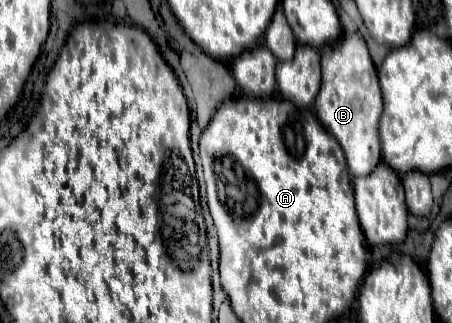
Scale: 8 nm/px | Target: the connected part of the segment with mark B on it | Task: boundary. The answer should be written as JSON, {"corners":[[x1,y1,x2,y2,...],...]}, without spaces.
{"corners":[[357,33,343,35,335,49,321,51,321,67,323,83,315,101,317,117,343,147,349,173,353,177,365,177,371,173,371,169,375,169,375,165,381,163,379,135,375,125,379,123,379,113,383,111,377,71,369,57,365,41]]}

